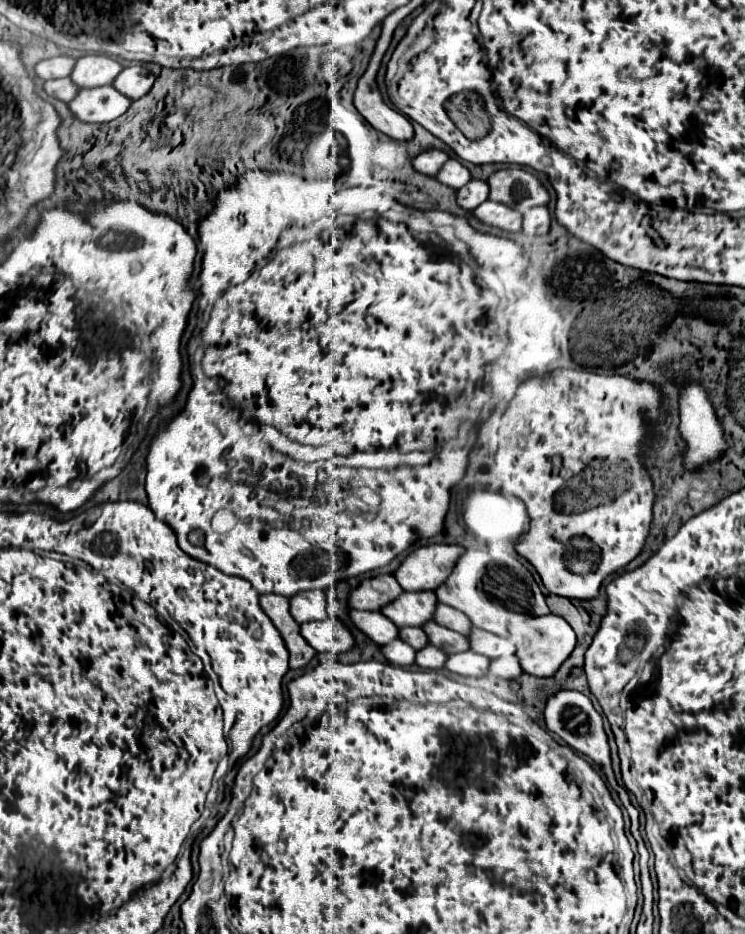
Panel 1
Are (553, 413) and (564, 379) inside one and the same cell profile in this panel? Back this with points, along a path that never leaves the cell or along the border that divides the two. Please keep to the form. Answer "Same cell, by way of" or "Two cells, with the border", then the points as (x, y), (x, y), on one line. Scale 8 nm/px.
Same cell, by way of (554, 402)

